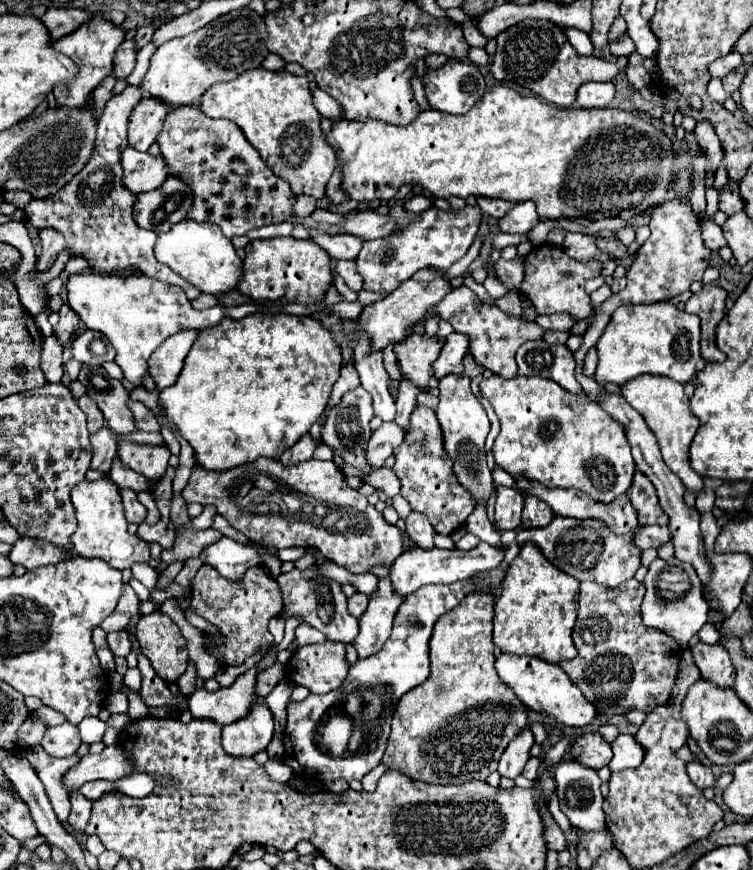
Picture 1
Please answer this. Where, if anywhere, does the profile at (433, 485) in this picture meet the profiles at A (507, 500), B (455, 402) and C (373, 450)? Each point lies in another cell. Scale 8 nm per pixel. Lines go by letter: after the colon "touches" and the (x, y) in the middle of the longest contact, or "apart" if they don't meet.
A: apart
B: touches (452, 459)
C: touches (399, 444)

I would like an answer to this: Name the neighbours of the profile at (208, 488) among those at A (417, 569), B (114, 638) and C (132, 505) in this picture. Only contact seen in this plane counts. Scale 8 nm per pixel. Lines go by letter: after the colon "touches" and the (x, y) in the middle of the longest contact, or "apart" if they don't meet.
A: touches (397, 556)
B: apart
C: apart

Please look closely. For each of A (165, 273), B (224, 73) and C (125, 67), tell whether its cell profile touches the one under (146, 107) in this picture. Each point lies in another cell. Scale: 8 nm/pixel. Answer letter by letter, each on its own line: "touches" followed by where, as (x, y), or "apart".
A: touches (128, 119)
B: touches (158, 101)
C: apart

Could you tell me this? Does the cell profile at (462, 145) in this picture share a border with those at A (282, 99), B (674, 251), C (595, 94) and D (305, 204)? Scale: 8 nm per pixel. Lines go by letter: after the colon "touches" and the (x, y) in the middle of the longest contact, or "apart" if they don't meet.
A: touches (330, 147)
B: touches (658, 204)
C: touches (591, 108)
D: apart

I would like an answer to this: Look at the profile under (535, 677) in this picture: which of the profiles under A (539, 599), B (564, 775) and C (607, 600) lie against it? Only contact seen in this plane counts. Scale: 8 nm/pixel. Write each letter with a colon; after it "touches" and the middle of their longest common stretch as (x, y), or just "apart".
A: touches (531, 656)
B: apart
C: touches (579, 689)

